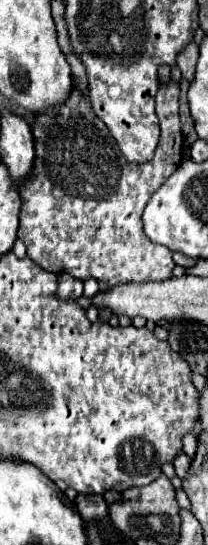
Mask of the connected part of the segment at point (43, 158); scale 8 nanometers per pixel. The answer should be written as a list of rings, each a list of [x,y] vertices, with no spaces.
[[[172,81],[170,85],[162,85],[158,95],[156,95],[156,113],[158,113],[158,119],[160,119],[160,143],[156,147],[156,155],[152,157],[152,161],[144,163],[144,165],[128,165],[128,161],[124,159],[124,155],[120,153],[114,137],[108,133],[106,125],[96,117],[96,113],[92,111],[90,107],[90,101],[88,101],[88,95],[82,95],[78,93],[76,89],[72,91],[72,101],[68,101],[68,105],[64,105],[64,109],[50,109],[48,113],[38,113],[36,119],[34,119],[34,125],[32,125],[32,133],[34,133],[34,143],[36,143],[36,163],[34,163],[34,171],[32,175],[28,177],[28,181],[22,185],[22,191],[20,191],[20,197],[22,197],[22,211],[20,211],[20,229],[18,229],[18,239],[26,245],[28,249],[28,257],[32,261],[36,261],[42,269],[48,269],[48,271],[54,271],[54,273],[68,273],[76,279],[98,279],[98,281],[104,281],[108,283],[110,287],[112,285],[120,285],[120,283],[126,283],[126,281],[162,281],[162,279],[168,279],[172,277],[172,269],[176,267],[176,263],[172,261],[172,251],[164,245],[158,245],[158,243],[152,243],[148,241],[148,237],[144,235],[142,231],[142,211],[148,203],[148,199],[152,197],[152,193],[156,193],[156,189],[160,189],[164,185],[164,181],[176,171],[176,167],[180,165],[182,161],[182,133],[180,133],[180,117],[178,117],[178,95],[180,95],[180,87]]]

